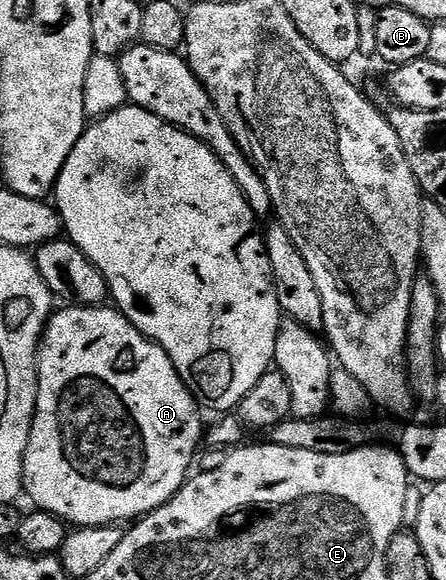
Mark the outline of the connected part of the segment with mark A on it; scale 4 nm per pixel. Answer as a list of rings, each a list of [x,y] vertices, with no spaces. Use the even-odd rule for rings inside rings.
[[[64,306],[64,309],[53,311],[48,325],[44,327],[44,335],[40,337],[40,355],[36,358],[36,377],[38,378],[38,394],[36,395],[36,413],[32,419],[30,438],[26,442],[24,455],[24,487],[25,497],[33,500],[35,507],[41,512],[49,512],[76,528],[106,528],[120,526],[127,522],[135,522],[147,516],[155,508],[161,508],[172,495],[189,479],[198,456],[200,440],[202,444],[202,428],[200,432],[201,405],[192,397],[192,391],[182,382],[174,362],[152,340],[140,333],[137,328],[115,306]]]

